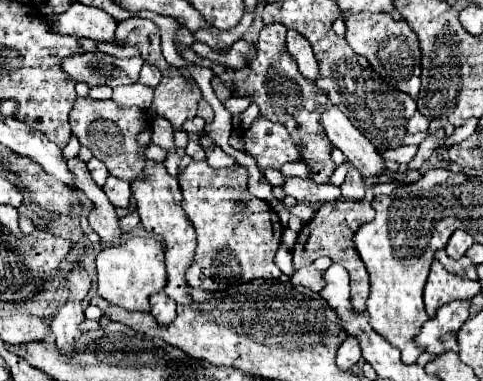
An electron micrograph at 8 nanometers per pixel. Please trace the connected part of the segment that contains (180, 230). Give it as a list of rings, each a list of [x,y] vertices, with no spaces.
[[[145,161],[145,179],[131,183],[133,189],[133,197],[137,199],[137,211],[141,215],[141,225],[151,231],[157,237],[163,237],[165,243],[165,261],[167,261],[167,273],[169,273],[169,281],[167,287],[163,289],[175,303],[179,305],[189,305],[193,299],[187,291],[187,279],[185,273],[191,267],[193,259],[195,259],[195,247],[197,247],[197,239],[195,239],[195,229],[193,223],[187,219],[183,207],[181,207],[181,189],[175,177],[171,177],[161,163],[153,163],[153,161]]]

